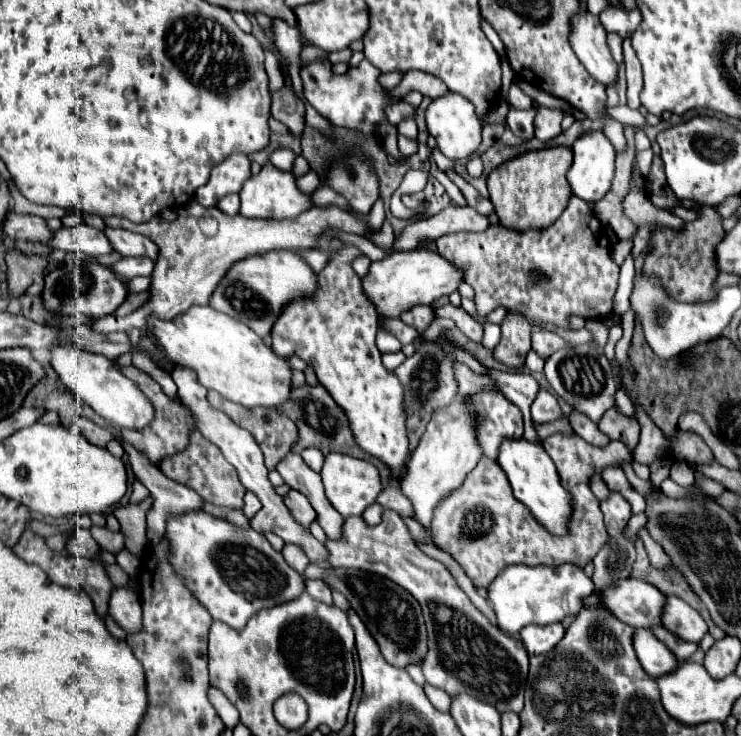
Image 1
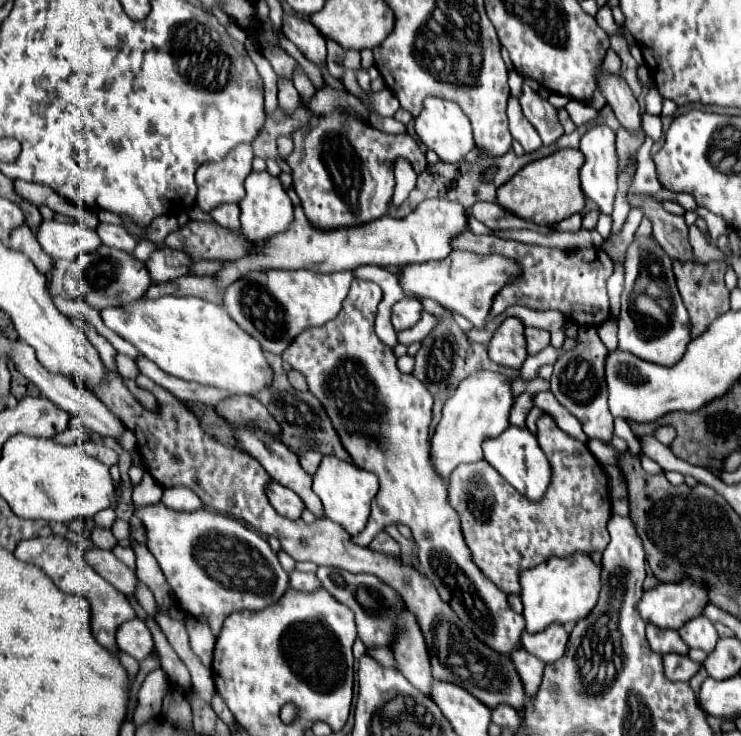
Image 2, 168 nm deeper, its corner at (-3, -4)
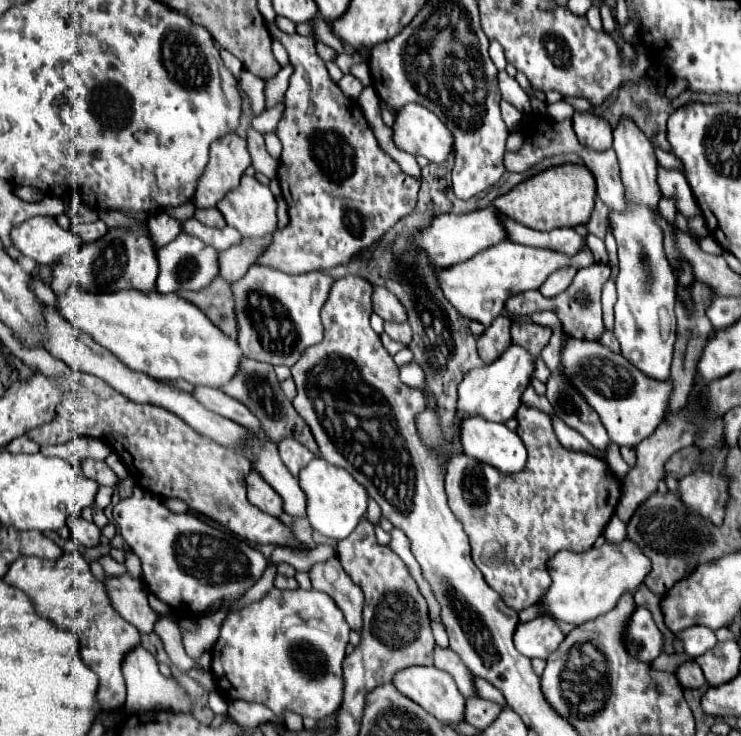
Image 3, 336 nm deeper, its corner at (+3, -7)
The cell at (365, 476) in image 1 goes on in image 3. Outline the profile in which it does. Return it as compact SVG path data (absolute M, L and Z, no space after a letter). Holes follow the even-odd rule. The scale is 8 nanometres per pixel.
M313 458L313 462L309 462L305 470L301 470L299 484L307 496L307 518L313 530L321 532L327 538L333 538L337 542L347 538L367 514L367 488L359 484L345 468L333 466L323 458Z

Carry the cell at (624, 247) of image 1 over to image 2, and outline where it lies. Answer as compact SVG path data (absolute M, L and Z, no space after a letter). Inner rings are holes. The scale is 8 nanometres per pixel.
M646 137L637 151L637 170L629 187L629 193L637 195L648 193L649 190L650 193L655 193L662 187L657 177L655 163L651 157L653 144L653 140ZM646 189L647 191L645 191Z

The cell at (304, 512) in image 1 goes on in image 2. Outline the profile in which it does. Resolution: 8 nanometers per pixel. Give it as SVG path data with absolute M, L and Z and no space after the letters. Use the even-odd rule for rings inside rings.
M271 481L271 483L265 487L265 493L267 493L269 503L273 505L273 509L275 509L279 515L283 515L283 517L287 517L287 519L299 519L299 517L301 517L305 505L303 505L303 501L301 501L291 489L287 489L287 487Z

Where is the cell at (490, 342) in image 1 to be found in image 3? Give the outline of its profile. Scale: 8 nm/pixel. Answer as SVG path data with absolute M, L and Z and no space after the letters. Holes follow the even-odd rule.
M503 240L497 246L489 246L489 250L475 254L473 258L469 258L469 262L459 262L457 266L437 270L435 278L437 278L437 286L441 288L445 298L459 314L463 314L465 318L477 320L483 326L489 326L489 322L493 322L493 318L497 318L503 312L503 300L507 300L511 294L537 290L545 282L545 278L557 268L563 268L563 266L585 268L585 266L591 266L593 262L595 258L587 244L575 256L569 258L553 250L529 248L529 246Z

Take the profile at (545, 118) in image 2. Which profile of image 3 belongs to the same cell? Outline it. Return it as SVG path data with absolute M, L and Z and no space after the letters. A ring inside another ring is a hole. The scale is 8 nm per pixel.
M499 72L499 90L501 90L503 100L507 100L507 102L513 104L515 108L523 110L525 92L523 92L523 88L517 84L517 80L511 78L507 72Z

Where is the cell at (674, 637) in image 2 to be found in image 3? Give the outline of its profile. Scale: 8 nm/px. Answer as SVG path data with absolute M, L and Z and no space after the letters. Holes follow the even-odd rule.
M637 606L629 622L629 630L625 632L625 646L629 654L641 658L643 662L653 662L663 652L663 644L665 638L653 622L649 610Z

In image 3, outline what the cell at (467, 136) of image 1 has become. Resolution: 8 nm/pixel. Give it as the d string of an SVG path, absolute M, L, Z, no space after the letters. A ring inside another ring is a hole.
M409 104L397 112L393 132L399 148L413 156L425 156L429 162L441 164L453 154L453 134L425 106Z

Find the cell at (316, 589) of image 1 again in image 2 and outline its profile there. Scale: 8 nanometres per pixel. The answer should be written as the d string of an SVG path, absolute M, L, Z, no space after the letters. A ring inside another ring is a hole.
M301 571L289 573L289 585L297 591L309 591L309 593L321 589L321 583L315 573L301 573Z

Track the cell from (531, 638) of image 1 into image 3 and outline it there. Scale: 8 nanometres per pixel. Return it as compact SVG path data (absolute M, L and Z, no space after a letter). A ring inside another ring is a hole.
M535 618L531 622L523 622L515 630L515 648L527 658L541 658L547 660L551 652L563 640L563 632L559 630L553 618Z

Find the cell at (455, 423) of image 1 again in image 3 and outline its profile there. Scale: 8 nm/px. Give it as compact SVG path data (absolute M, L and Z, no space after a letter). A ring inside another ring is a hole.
M509 346L509 350L505 350L505 354L497 358L497 362L483 366L483 368L469 370L457 388L457 414L453 420L455 440L459 442L457 424L463 418L469 418L469 414L483 416L489 422L507 422L509 418L513 418L521 406L521 394L527 388L533 370L535 370L535 360L531 354L521 350L521 346Z

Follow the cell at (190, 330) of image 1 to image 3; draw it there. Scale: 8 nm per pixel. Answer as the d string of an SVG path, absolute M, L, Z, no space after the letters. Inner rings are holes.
M71 286L67 294L57 296L61 314L81 332L87 332L95 342L99 342L103 348L113 352L121 362L125 362L129 368L145 372L153 378L167 378L167 380L187 380L195 386L211 386L221 388L225 386L241 366L243 350L225 332L221 332L209 318L205 318L205 312L197 306L193 306L189 300L173 294L159 294L157 290L151 290L149 294L141 294L139 290L119 290L109 294L89 294L81 292L77 286Z

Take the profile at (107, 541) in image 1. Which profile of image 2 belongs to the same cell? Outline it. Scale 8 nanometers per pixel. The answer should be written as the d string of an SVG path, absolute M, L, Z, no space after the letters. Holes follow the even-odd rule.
M95 527L91 531L91 541L95 543L95 547L99 549L113 549L117 545L117 539L113 537L113 533L105 527Z

